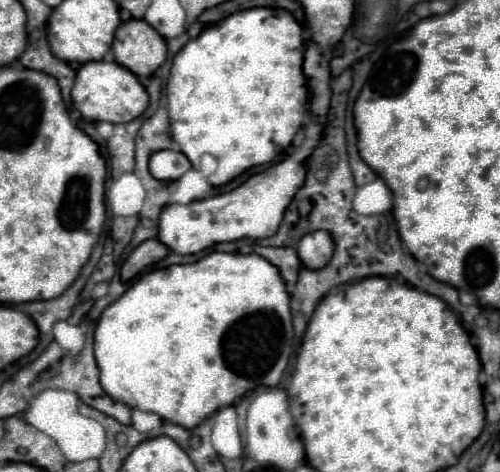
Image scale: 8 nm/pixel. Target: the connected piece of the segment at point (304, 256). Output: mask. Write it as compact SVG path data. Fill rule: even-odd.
M317 230L301 238L297 254L307 270L321 270L333 254L333 240L327 232Z

